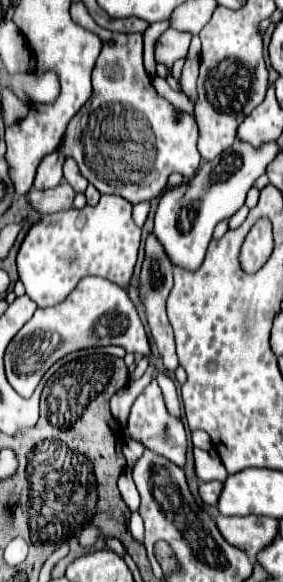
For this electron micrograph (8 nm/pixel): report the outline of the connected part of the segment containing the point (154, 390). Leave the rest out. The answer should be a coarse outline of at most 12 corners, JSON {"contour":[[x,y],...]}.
{"contour":[[156,378],[136,398],[126,434],[186,464],[188,440]]}

